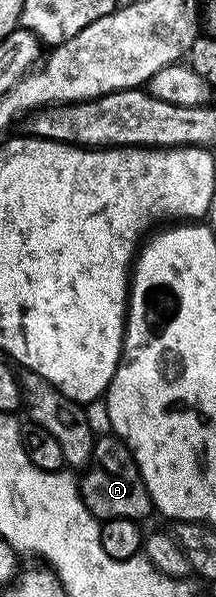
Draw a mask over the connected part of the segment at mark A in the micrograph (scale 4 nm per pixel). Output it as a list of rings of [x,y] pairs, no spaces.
[[[117,435],[99,436],[94,443],[94,454],[80,477],[82,502],[99,522],[112,519],[132,519],[139,523],[152,513],[154,504],[148,495],[148,487],[134,462],[132,451]]]

